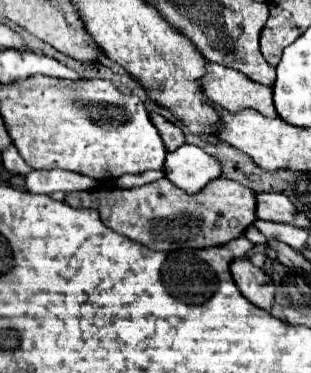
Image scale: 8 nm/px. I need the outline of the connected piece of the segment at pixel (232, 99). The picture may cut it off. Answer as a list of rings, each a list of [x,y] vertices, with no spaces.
[[[209,63],[207,73],[209,75],[201,79],[201,85],[213,103],[221,105],[231,113],[255,109],[265,117],[279,117],[273,105],[271,87],[253,83],[243,73],[217,63]]]

